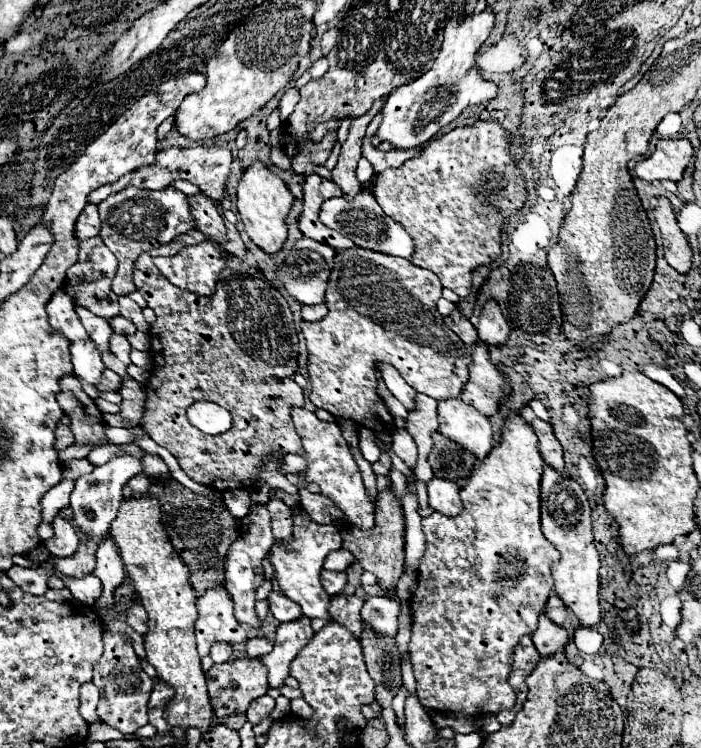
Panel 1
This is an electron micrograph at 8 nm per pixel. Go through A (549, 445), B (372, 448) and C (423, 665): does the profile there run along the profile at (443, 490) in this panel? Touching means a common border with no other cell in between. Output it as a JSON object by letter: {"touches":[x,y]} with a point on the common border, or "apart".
{"A":"apart","B":"apart","C":{"touches":[459,512]}}

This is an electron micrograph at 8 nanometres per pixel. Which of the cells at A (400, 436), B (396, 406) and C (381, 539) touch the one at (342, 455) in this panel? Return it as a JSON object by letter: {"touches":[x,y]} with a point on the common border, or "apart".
{"A":"apart","B":"apart","C":{"touches":[371,528]}}

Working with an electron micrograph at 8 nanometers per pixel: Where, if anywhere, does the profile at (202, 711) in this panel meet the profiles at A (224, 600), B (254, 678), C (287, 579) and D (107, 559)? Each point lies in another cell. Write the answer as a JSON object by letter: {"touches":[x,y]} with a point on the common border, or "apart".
{"A":{"touches":[194,628]},"B":{"touches":[207,692]},"C":"apart","D":{"touches":[119,555]}}

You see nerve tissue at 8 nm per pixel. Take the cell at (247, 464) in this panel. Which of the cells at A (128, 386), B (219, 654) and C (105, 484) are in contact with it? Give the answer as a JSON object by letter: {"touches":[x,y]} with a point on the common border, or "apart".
{"A":{"touches":[144,404]},"B":"apart","C":"apart"}

